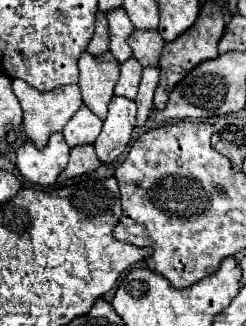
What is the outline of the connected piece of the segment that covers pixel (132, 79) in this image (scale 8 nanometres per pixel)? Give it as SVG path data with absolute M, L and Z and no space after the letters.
M135 57L121 63L121 75L119 75L119 81L115 85L115 95L135 99L137 87L139 87L139 81L141 81L141 71L143 71L143 67Z

